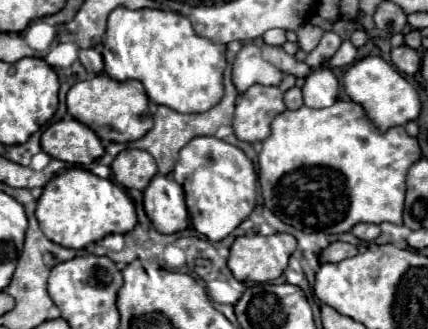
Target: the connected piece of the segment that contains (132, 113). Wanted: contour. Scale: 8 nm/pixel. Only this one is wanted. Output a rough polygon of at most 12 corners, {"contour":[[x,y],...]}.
{"contour":[[105,74],[71,86],[67,112],[105,142],[153,128],[137,80]]}

